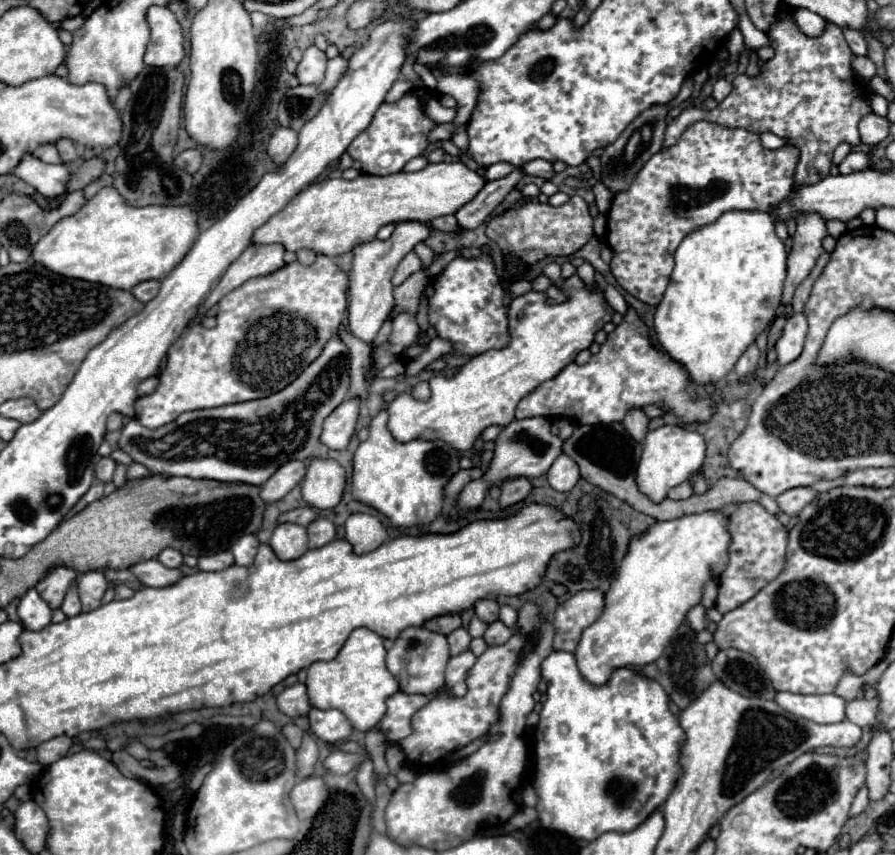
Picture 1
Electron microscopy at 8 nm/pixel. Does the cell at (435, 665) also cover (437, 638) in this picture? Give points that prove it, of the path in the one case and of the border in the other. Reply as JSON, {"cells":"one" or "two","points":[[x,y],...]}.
{"cells":"one","points":[[440,652]]}

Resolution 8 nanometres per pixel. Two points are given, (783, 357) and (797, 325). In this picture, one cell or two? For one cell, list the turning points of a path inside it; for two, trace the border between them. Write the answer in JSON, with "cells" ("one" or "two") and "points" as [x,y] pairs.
{"cells":"one","points":[[786,340]]}

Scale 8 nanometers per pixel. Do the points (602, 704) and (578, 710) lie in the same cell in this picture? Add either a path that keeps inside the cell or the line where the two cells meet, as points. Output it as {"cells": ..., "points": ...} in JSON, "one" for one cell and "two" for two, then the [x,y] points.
{"cells":"one","points":[[587,702]]}

